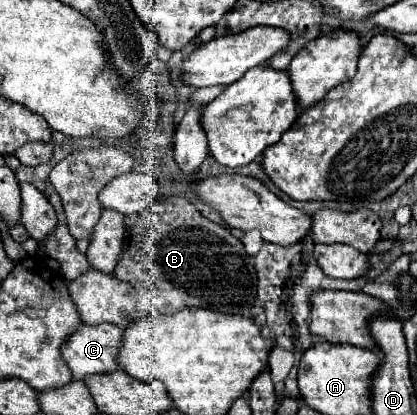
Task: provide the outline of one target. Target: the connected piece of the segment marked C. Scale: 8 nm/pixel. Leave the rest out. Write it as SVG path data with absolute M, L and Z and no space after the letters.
M111 323L85 325L71 333L61 345L61 355L69 365L75 379L83 379L95 373L111 373L117 371L119 365L115 361L121 329Z

